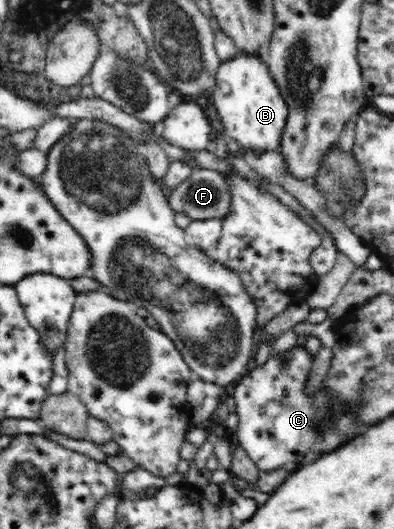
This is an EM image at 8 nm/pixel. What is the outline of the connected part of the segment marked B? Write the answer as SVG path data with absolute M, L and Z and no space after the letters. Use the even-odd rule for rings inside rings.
M240 53L221 62L215 73L213 102L227 138L235 140L245 150L278 153L282 131L288 120L288 107L262 57Z

